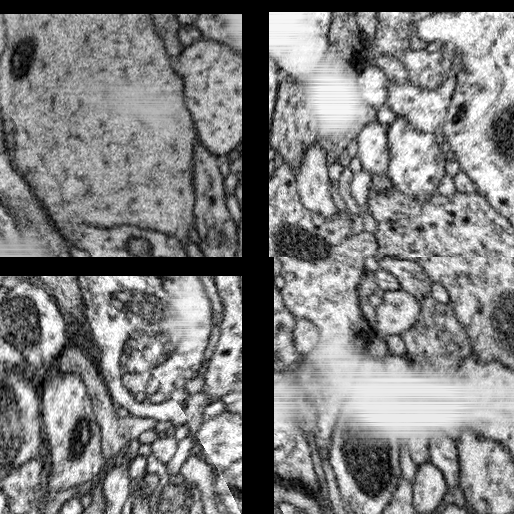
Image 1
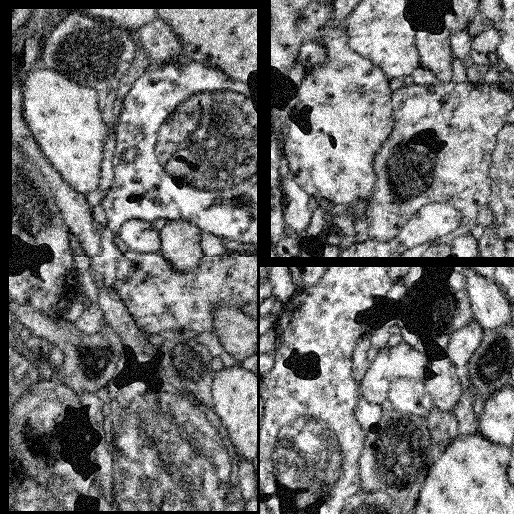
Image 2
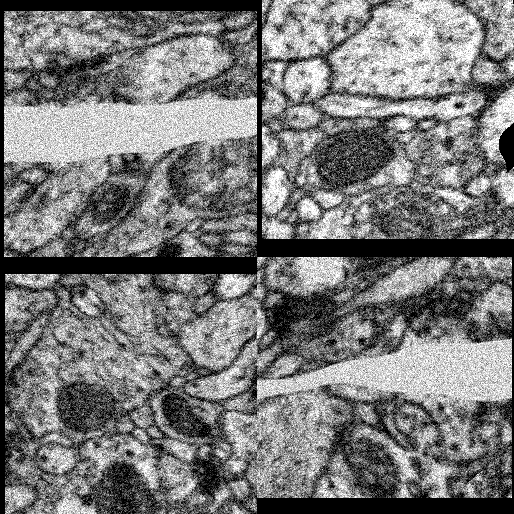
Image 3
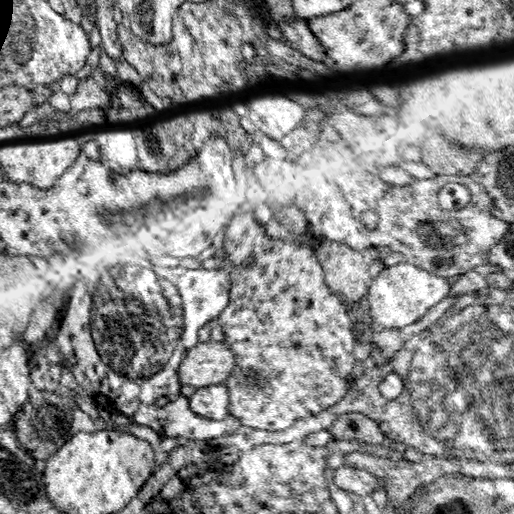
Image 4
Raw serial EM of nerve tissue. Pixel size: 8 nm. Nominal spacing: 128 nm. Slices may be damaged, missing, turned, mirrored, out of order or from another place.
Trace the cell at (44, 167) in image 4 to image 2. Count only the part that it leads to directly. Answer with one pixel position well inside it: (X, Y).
(381, 30)

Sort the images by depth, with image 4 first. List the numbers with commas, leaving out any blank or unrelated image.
4, 2, 3, 1

